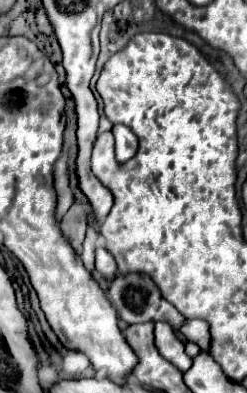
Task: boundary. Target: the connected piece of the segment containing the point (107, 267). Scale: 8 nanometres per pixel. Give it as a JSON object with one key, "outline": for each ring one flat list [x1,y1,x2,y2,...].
{"outline":[[97,248,97,262,95,262,95,268,101,272,101,276,111,282,117,274,117,264,113,260,113,256,105,250,105,248]]}

